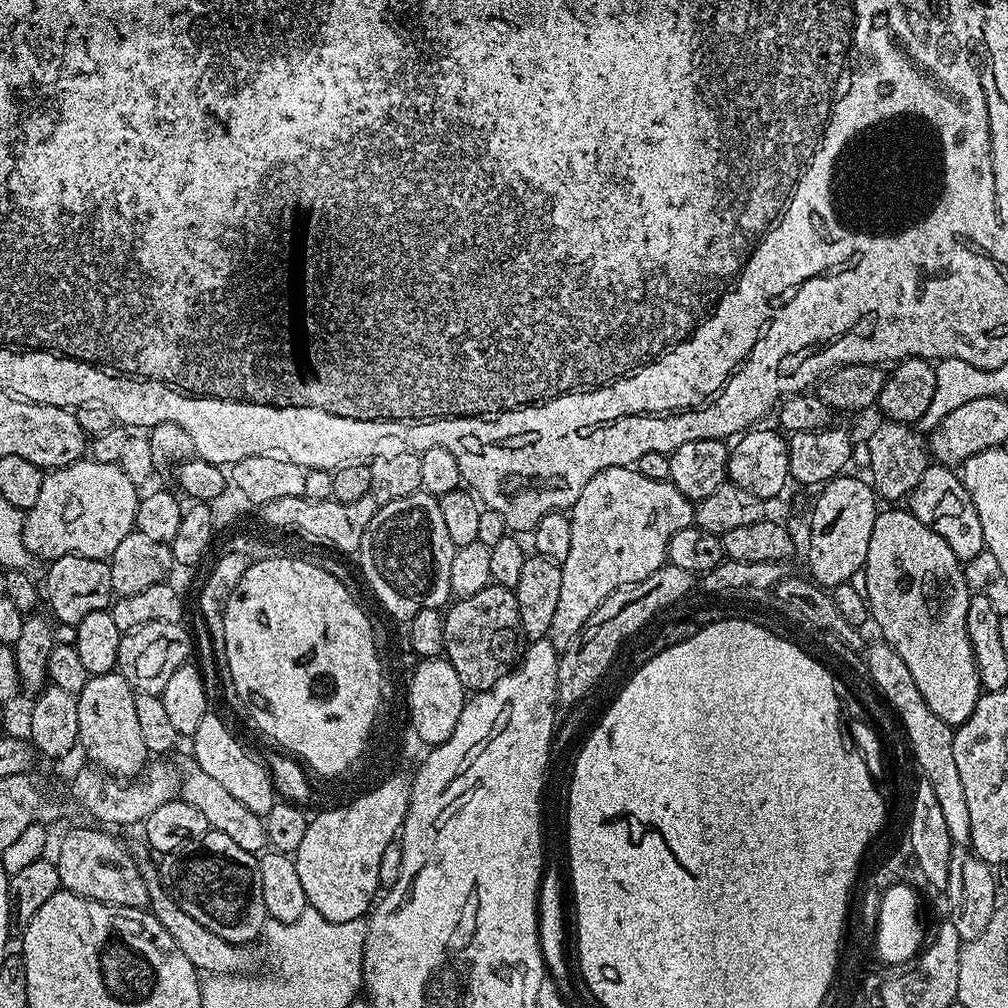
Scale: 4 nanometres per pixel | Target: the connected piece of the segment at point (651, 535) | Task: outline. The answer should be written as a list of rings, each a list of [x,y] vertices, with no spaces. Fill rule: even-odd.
[[[629,466],[607,468],[594,474],[594,478],[590,478],[590,482],[586,482],[586,486],[576,493],[570,515],[570,554],[566,554],[564,563],[560,565],[562,590],[546,637],[557,650],[569,647],[585,631],[590,614],[594,614],[594,610],[598,610],[598,606],[602,606],[610,594],[620,588],[627,588],[629,584],[642,582],[642,578],[650,578],[654,570],[664,567],[670,538],[674,538],[678,530],[693,527],[694,504],[672,485],[671,480],[654,482],[654,478],[642,478],[635,467]]]

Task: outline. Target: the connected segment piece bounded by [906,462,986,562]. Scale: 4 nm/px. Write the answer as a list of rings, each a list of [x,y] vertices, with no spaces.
[[[939,462],[929,463],[926,474],[922,474],[922,482],[914,486],[912,495],[907,497],[907,507],[922,522],[922,526],[930,526],[950,550],[962,562],[985,552],[982,522],[978,519],[978,510],[974,510],[974,502],[966,490],[964,481],[949,465]]]

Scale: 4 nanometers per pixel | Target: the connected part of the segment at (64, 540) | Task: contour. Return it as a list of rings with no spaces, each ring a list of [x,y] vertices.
[[[81,458],[64,468],[49,471],[42,482],[42,490],[38,493],[38,502],[27,509],[24,517],[22,538],[26,542],[26,550],[37,561],[44,560],[43,562],[75,555],[107,560],[122,543],[122,538],[126,538],[126,534],[135,529],[140,497],[138,485],[126,478],[119,464],[103,464],[91,458]]]

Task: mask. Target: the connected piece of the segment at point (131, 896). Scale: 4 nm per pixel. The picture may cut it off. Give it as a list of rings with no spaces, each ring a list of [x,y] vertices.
[[[72,828],[61,838],[60,849],[54,853],[61,889],[103,904],[147,909],[146,884],[142,882],[135,855],[124,852],[123,846],[108,833],[111,831],[96,828]]]

